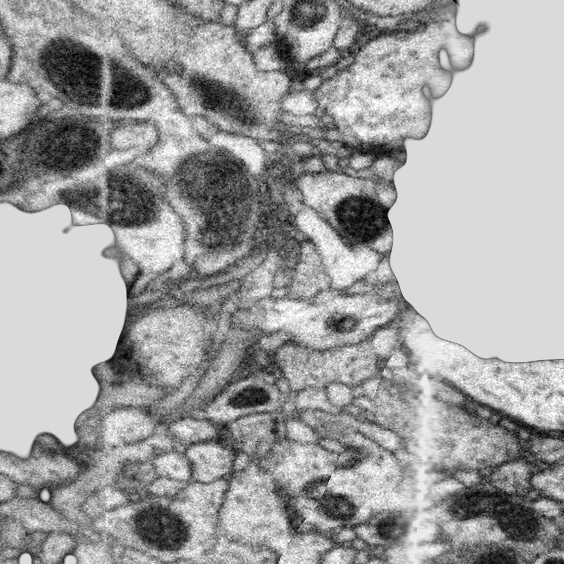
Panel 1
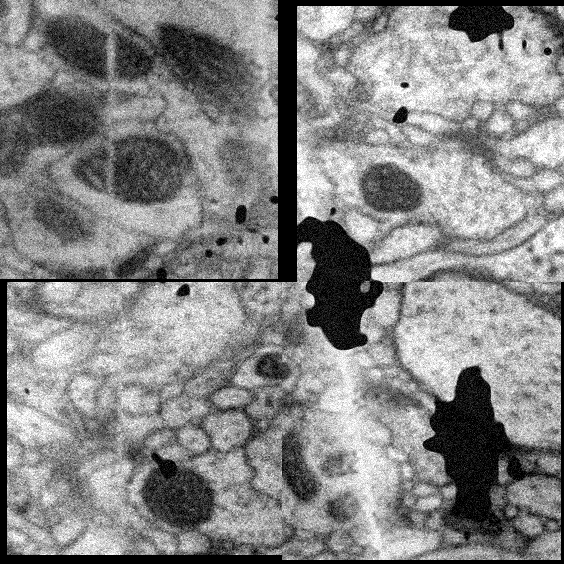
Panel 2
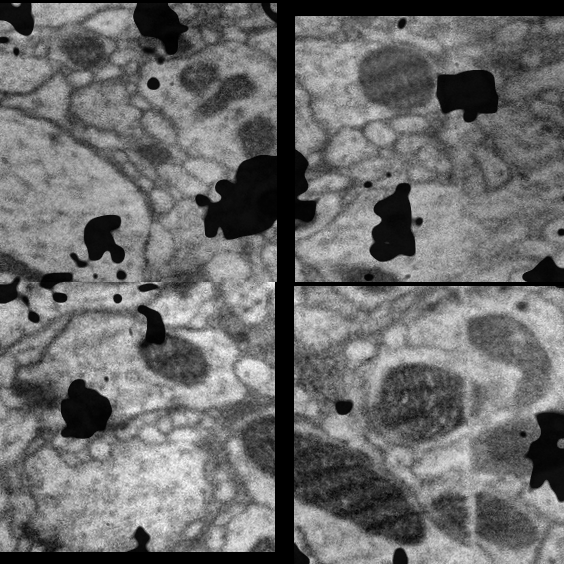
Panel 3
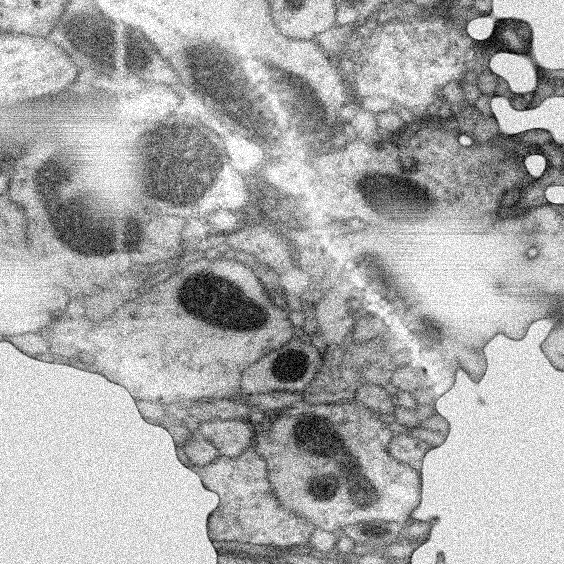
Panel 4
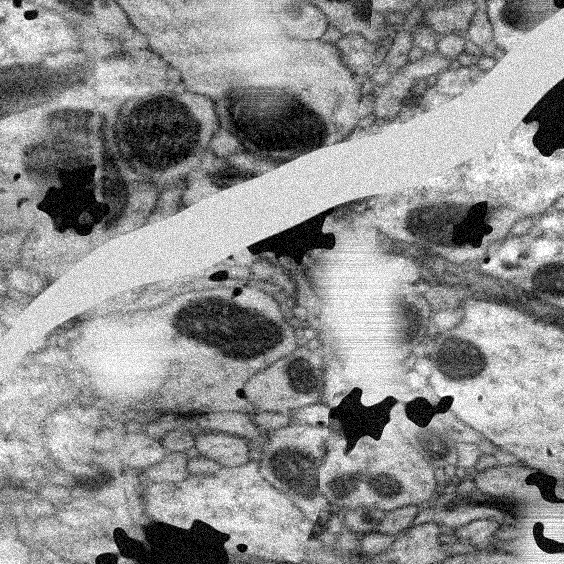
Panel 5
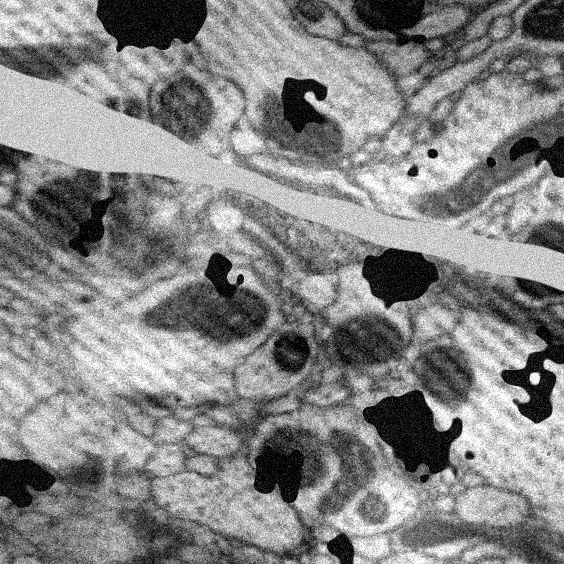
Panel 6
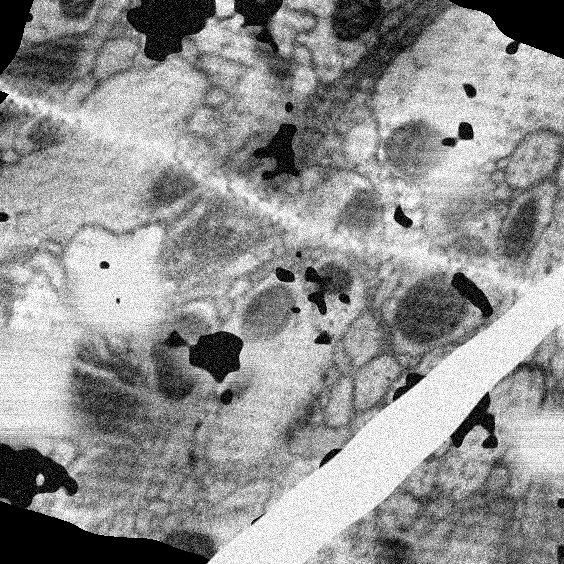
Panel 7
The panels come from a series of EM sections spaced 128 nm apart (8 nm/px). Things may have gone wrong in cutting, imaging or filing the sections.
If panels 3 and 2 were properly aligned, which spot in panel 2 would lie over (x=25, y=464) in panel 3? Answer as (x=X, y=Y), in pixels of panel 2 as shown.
(x=553, y=95)

